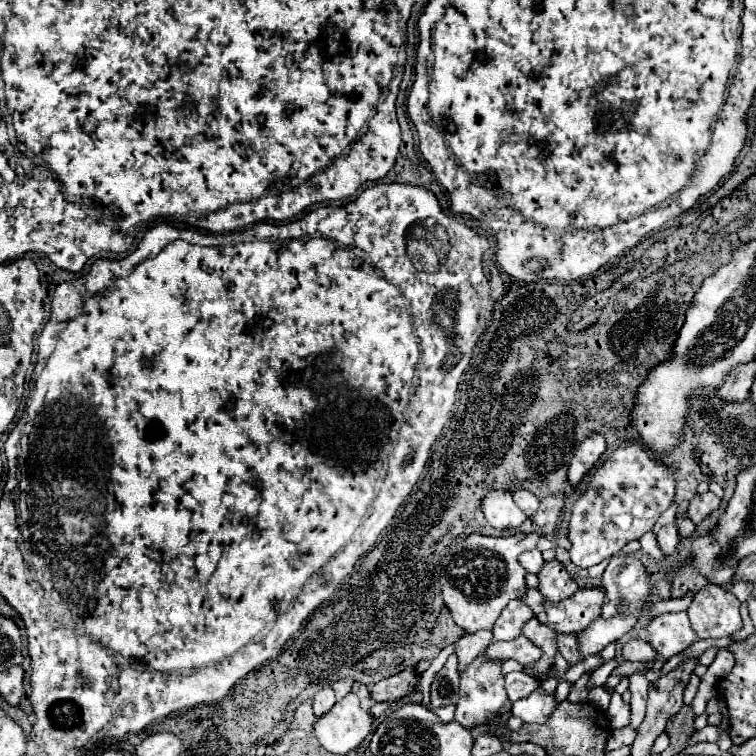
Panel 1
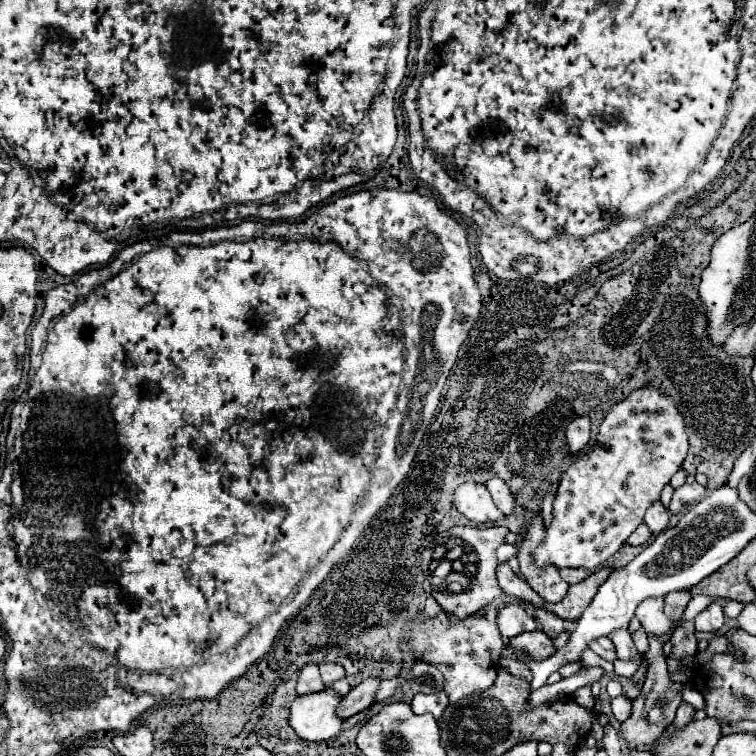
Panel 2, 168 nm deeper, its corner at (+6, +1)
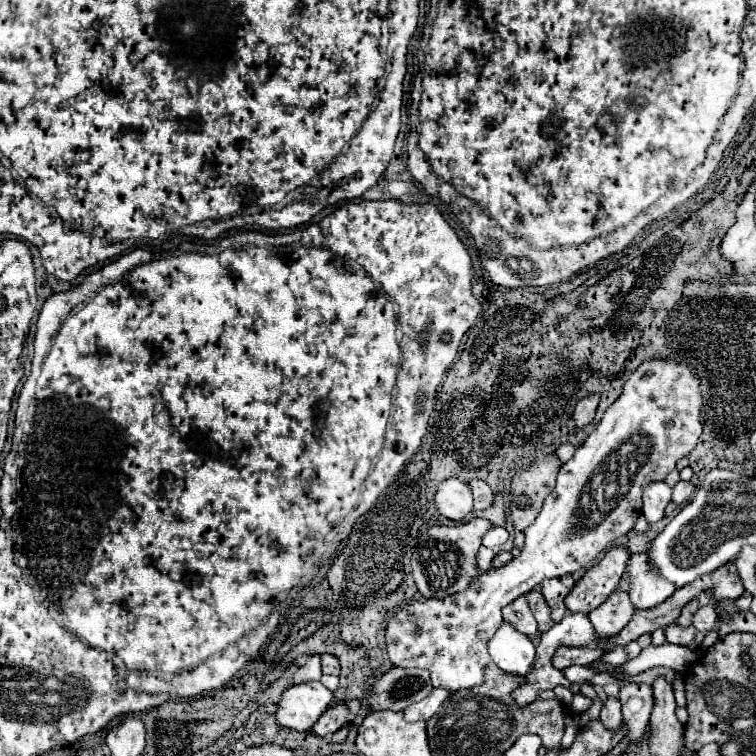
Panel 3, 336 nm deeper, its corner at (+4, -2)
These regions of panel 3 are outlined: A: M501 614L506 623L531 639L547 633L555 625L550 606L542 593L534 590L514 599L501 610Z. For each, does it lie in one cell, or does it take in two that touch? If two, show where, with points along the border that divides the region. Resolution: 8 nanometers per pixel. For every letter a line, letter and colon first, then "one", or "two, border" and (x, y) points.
A: two, border (525, 595), (527, 605), (537, 622), (539, 634)

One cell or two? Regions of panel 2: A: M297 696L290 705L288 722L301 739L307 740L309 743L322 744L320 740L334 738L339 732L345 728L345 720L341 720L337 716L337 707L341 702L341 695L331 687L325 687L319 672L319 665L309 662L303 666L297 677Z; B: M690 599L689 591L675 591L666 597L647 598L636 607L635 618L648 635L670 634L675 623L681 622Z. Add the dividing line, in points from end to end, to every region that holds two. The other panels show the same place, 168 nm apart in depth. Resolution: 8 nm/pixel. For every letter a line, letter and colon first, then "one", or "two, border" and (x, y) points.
A: two, border (325, 687), (318, 691), (308, 691), (297, 695)
B: two, border (664, 597), (664, 614), (674, 623)

